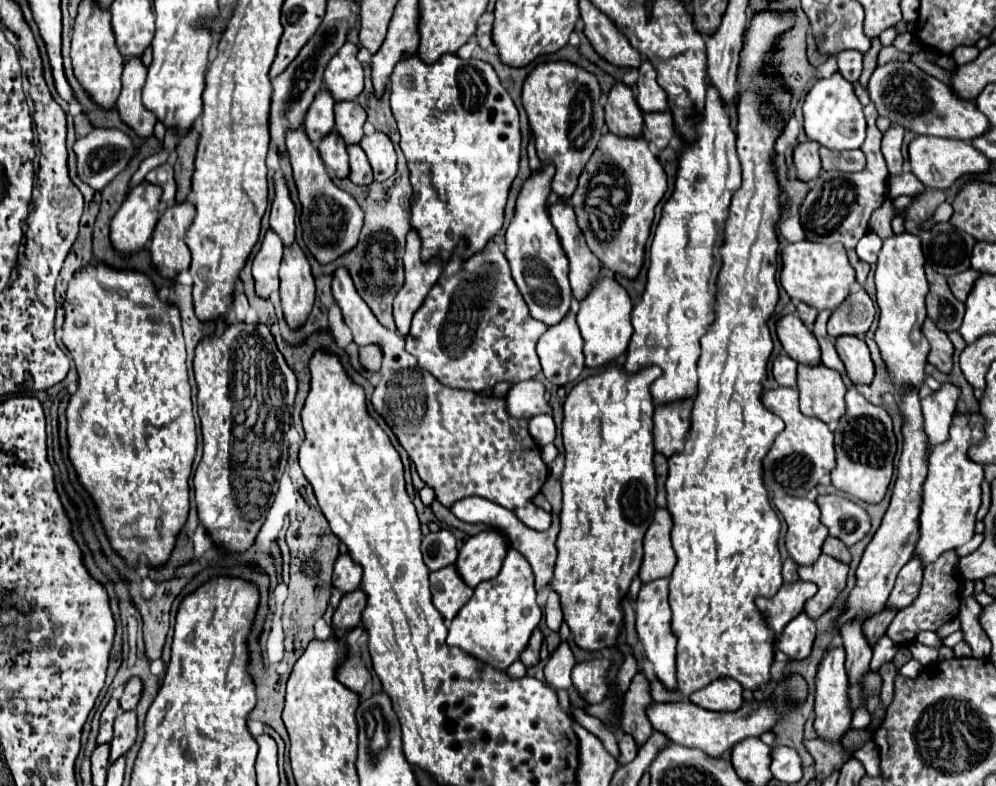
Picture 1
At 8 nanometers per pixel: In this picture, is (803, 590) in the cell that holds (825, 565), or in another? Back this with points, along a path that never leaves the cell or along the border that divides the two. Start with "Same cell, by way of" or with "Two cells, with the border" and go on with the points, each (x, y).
Two cells, with the border (799, 579), (808, 582), (814, 582), (814, 584), (816, 584), (816, 586), (818, 587), (816, 595), (813, 598), (810, 598), (804, 604), (803, 611)

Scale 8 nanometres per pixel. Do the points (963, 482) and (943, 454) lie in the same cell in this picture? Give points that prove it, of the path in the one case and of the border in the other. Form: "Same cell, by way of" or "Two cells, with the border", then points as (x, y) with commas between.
Same cell, by way of (955, 486), (942, 479)

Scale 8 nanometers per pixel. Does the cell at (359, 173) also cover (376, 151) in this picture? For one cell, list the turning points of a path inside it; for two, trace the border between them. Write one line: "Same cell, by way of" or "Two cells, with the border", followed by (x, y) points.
Two cells, with the border (359, 144), (360, 148), (364, 150), (366, 156), (368, 157), (368, 162), (370, 163), (370, 166), (373, 170), (375, 183)

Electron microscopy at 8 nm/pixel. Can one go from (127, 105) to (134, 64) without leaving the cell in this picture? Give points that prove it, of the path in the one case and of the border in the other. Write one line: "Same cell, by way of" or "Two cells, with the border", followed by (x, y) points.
Same cell, by way of (132, 85)

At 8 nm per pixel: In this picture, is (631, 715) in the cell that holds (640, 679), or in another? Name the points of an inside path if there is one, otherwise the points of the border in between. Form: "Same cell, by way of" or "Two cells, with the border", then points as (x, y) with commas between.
Same cell, by way of (631, 697)

